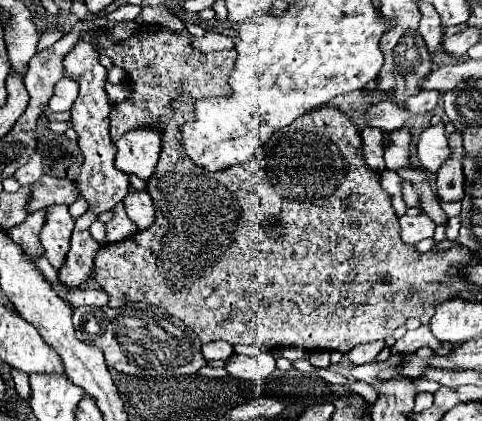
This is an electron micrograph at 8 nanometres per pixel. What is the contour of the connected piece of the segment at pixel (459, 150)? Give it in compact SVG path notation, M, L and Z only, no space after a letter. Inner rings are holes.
M461 132L449 136L449 148L451 148L451 156L437 170L437 196L441 200L455 202L455 200L463 200L463 180L465 180L461 170L461 158L465 156Z

